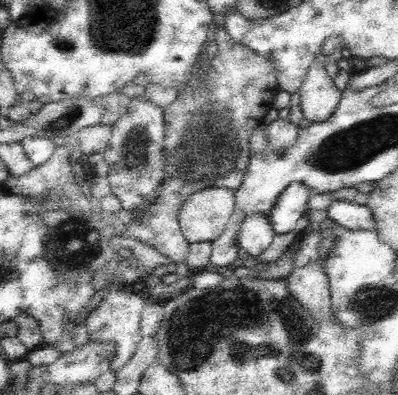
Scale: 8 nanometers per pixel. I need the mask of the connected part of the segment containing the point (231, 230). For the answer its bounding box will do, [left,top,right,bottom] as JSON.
[210,208,245,269]

